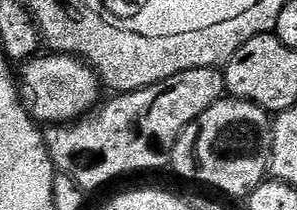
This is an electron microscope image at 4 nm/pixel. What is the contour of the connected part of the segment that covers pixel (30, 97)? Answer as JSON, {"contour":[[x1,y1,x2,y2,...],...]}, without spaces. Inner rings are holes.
{"contour":[[47,52,42,56,27,59,22,63,23,78,21,74,21,90,25,95,25,105,31,112,32,118,39,124,70,124,78,122,84,114,91,113,100,105,99,90,101,83,98,74,93,67,88,66,81,58,74,54,60,54,58,52]]}

